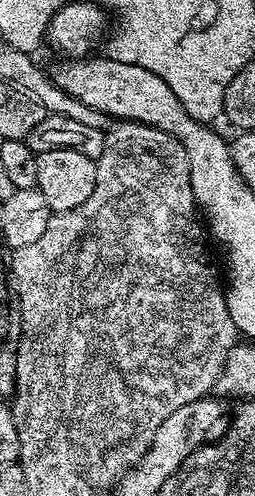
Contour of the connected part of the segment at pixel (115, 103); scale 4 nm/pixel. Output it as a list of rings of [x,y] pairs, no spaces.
[[[81,56],[76,60],[59,63],[51,70],[53,83],[65,94],[75,96],[92,109],[100,110],[119,120],[132,120],[139,112],[143,112],[141,116],[149,116],[147,100],[151,100],[151,94],[147,92],[167,92],[165,78],[159,78],[135,64],[117,62],[108,56],[93,57]]]

